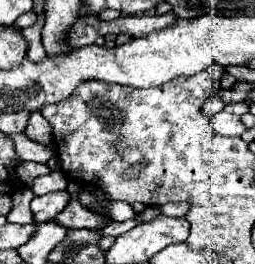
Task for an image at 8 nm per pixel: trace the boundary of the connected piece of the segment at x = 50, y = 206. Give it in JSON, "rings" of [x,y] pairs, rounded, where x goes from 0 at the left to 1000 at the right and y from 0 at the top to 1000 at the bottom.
{"rings":[[[224,723],[224,731],[184,731],[161,746],[137,746],[122,761],[122,799],[129,799],[129,837],[169,845],[216,830],[224,807],[239,807],[263,769],[271,769],[271,731],[263,723]]]}

